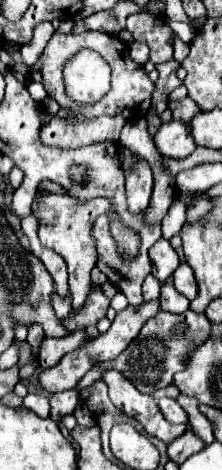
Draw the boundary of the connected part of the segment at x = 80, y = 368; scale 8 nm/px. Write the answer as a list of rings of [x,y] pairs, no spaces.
[[[159,300],[143,302],[139,308],[137,308],[137,306],[127,306],[125,310],[117,312],[111,328],[109,328],[105,334],[89,340],[85,346],[81,346],[81,348],[65,354],[59,364],[43,370],[43,372],[39,374],[39,384],[41,384],[47,392],[51,392],[51,394],[55,394],[55,392],[65,392],[65,390],[75,388],[75,386],[79,384],[79,380],[85,376],[85,372],[91,370],[93,364],[103,362],[103,360],[113,360],[113,358],[117,358],[117,356],[129,346],[129,342],[139,334],[139,330],[143,328],[143,324],[145,324],[151,316],[155,316],[157,312],[159,312]]]

